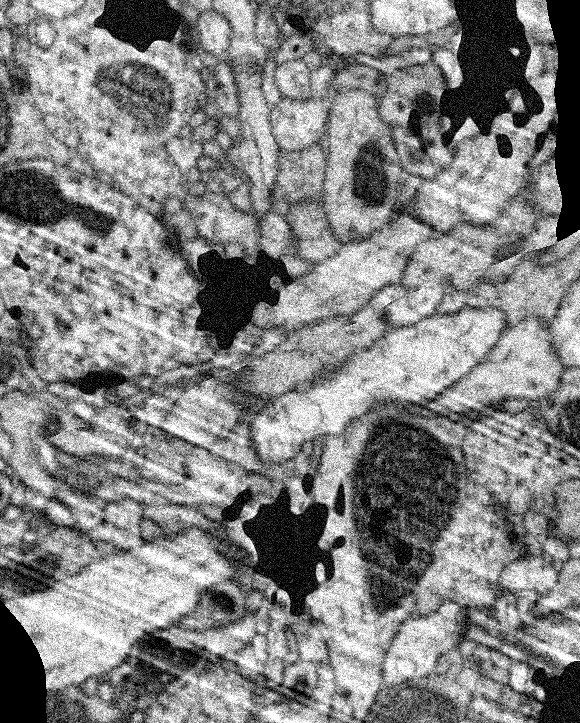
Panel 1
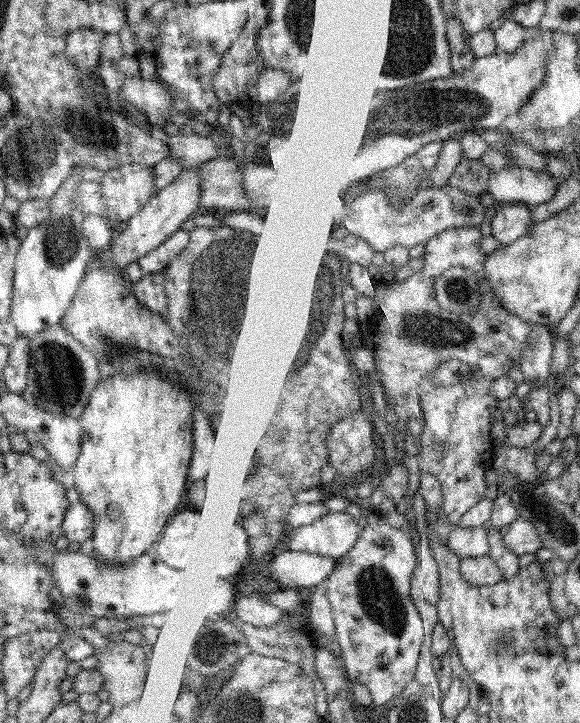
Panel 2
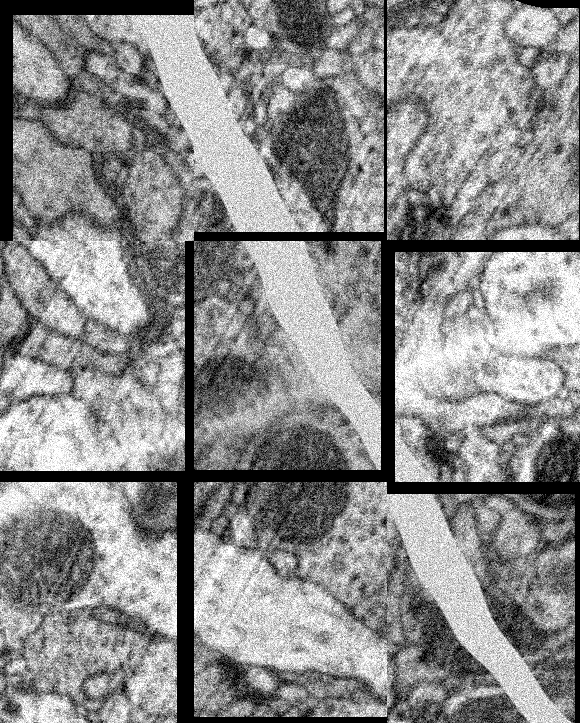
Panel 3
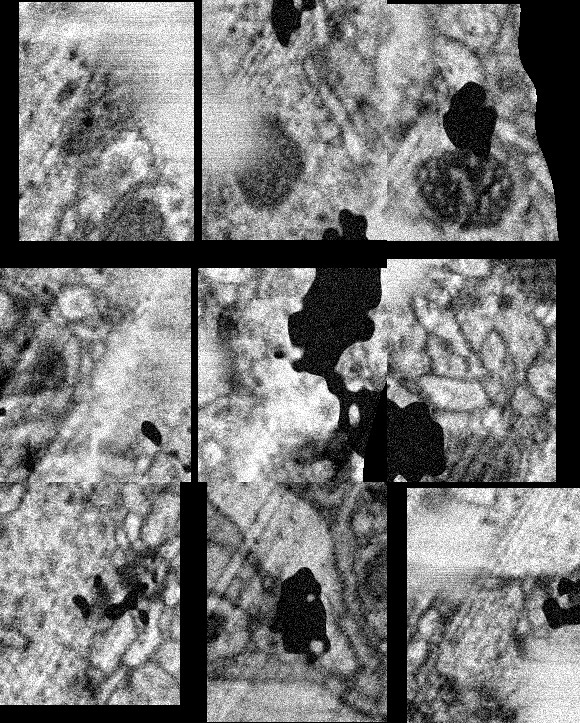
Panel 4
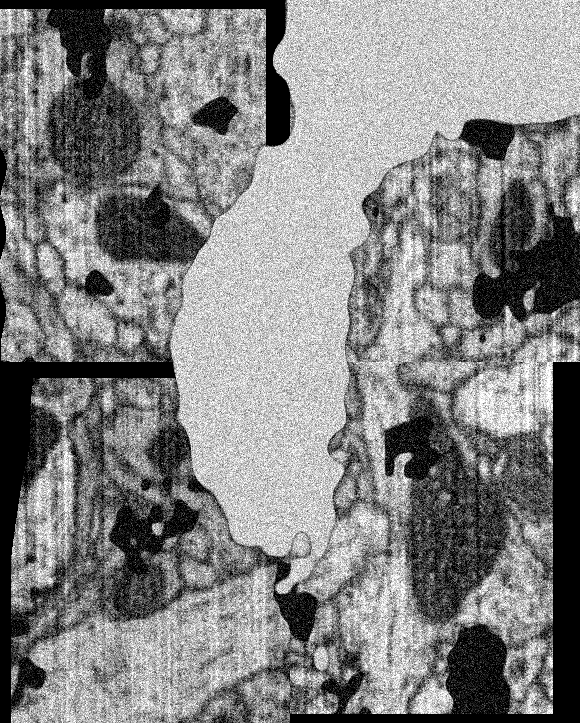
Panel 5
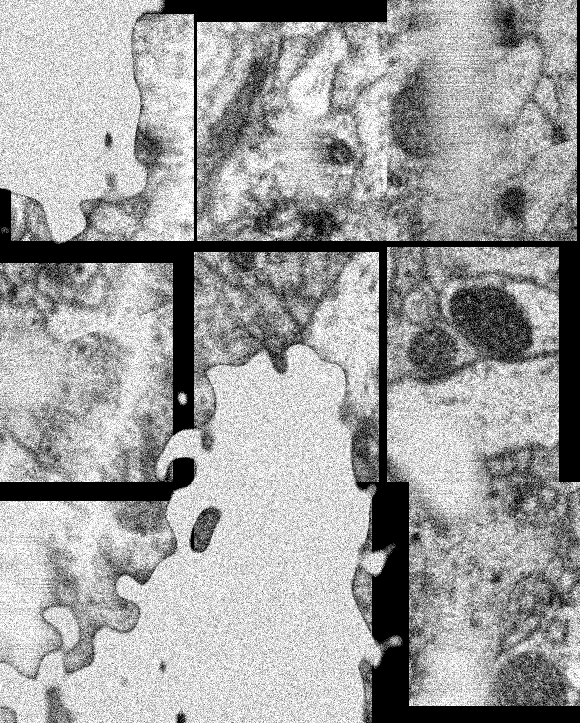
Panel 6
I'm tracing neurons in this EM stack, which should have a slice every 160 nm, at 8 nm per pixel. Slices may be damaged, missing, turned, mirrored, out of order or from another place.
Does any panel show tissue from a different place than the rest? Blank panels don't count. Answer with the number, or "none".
2

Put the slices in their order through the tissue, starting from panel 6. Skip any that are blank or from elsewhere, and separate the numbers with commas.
6, 4, 3, 5, 1

